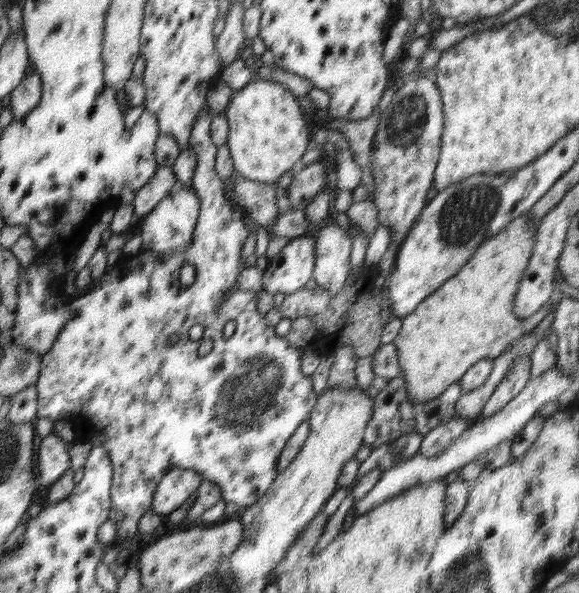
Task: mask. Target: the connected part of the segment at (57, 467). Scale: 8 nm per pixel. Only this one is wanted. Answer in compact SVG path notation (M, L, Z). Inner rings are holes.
M56 436L39 439L36 447L39 487L50 487L71 469L70 455L68 455L70 446Z

